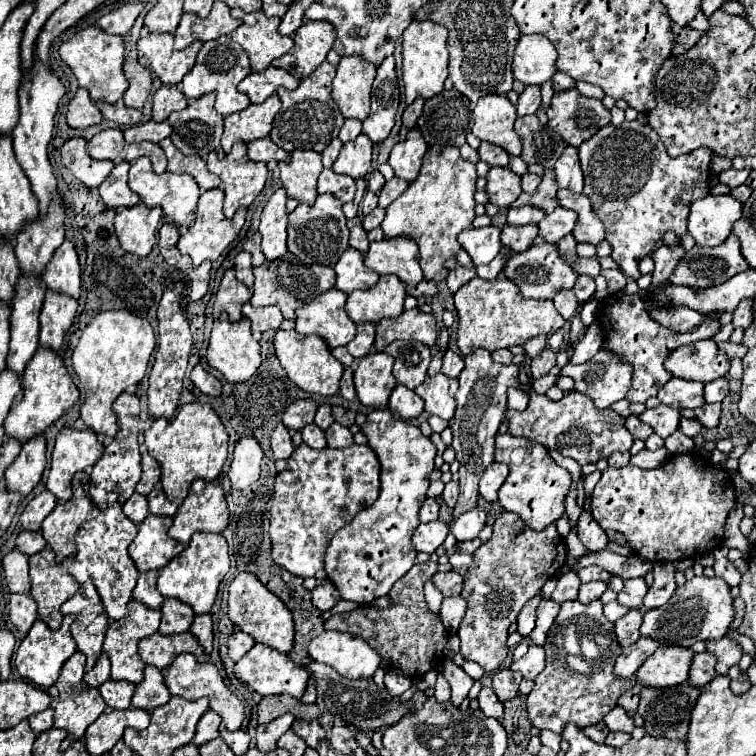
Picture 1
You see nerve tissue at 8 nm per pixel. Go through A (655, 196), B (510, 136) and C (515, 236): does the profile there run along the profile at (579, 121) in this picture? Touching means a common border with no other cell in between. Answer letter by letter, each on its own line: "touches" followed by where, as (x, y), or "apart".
A: touches (593, 134)
B: apart
C: apart

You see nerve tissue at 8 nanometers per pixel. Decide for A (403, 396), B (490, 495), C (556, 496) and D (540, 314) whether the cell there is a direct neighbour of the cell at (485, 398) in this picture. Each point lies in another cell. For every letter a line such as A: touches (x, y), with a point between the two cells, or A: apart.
A: apart
B: touches (480, 477)
C: touches (494, 446)
D: touches (478, 348)

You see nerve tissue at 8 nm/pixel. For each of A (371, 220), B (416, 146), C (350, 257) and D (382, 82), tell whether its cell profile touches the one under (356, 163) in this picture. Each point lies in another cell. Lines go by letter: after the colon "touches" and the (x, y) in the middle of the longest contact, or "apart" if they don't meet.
A: apart
B: apart
C: apart
D: touches (368, 138)

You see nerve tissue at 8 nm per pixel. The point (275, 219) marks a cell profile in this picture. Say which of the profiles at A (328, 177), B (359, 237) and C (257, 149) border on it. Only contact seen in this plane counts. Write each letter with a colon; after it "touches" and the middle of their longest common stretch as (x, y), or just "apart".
A: apart
B: apart
C: apart

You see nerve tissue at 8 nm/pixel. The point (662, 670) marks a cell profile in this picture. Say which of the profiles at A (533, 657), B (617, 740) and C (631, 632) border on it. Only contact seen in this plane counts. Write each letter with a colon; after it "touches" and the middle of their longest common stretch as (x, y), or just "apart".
A: apart
B: apart
C: apart

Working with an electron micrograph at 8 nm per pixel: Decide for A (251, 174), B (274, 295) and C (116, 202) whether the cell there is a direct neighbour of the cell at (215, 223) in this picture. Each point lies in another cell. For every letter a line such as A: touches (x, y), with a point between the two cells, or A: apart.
A: touches (222, 206)
B: apart
C: apart

